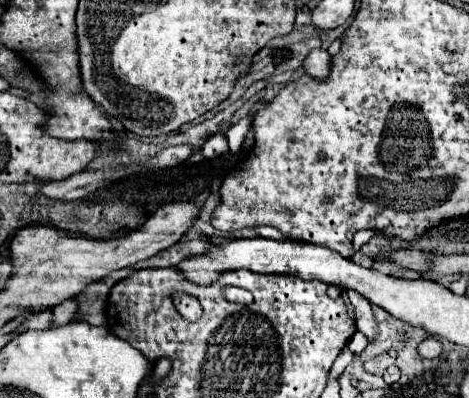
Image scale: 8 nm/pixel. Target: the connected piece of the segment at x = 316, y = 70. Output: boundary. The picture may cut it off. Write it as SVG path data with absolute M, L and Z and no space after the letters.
M321 48L313 49L304 60L304 72L313 78L324 81L330 73L331 56Z

